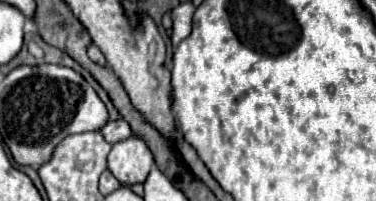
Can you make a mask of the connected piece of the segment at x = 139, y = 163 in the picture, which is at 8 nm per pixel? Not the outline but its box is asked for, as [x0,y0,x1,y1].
[109,135,155,185]

